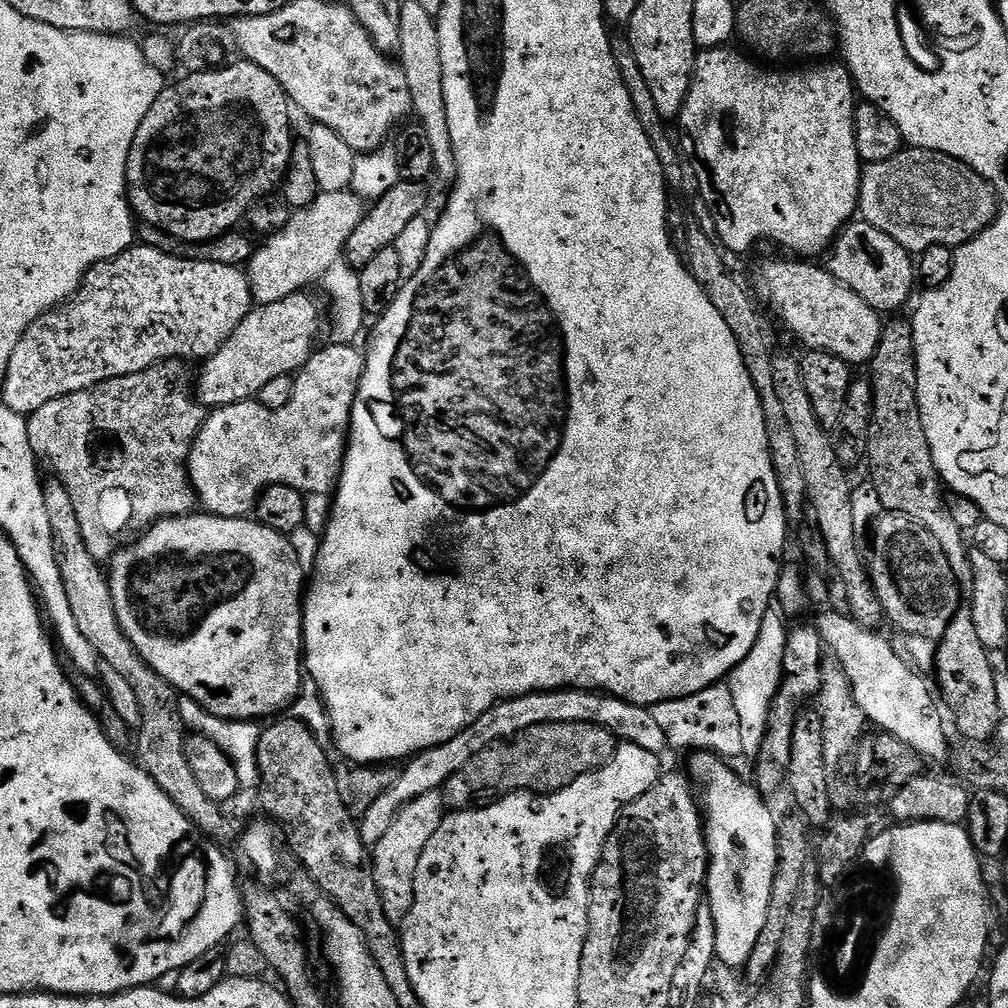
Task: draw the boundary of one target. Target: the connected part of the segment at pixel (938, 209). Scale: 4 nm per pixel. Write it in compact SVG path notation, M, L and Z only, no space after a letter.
M905 146L894 158L867 165L861 171L858 212L867 224L890 234L907 252L919 254L935 244L955 250L992 225L998 215L998 192L993 181L982 178L958 158L950 158L950 154Z

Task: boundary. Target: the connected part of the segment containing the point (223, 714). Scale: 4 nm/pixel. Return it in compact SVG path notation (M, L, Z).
M211 514L191 516L165 516L155 521L137 544L125 543L117 547L115 556L107 569L110 594L114 598L114 612L118 614L118 626L130 638L134 650L142 654L146 666L157 672L180 696L188 696L198 702L210 714L223 720L263 721L263 716L275 717L283 708L291 709L296 697L301 695L302 653L304 651L304 598L306 595L306 572L294 554L291 539L283 532L275 532L262 526L254 518L222 518Z

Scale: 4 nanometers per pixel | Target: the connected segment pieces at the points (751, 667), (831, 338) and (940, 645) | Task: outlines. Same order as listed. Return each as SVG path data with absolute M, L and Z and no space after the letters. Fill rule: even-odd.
M770 608L763 616L762 627L754 646L750 646L750 654L746 654L746 658L742 658L742 662L738 662L736 669L729 672L726 677L730 694L734 698L735 709L738 710L742 750L748 758L759 757L762 742L768 733L769 712L784 673L786 642L790 631L786 623L787 619L781 611Z
M800 258L788 259L792 260L768 260L757 270L755 295L761 301L764 299L784 319L785 326L805 344L805 349L829 352L842 358L849 366L867 365L878 350L882 327L881 313L875 312L866 302L862 302L862 298L858 298L858 294L854 294L850 286L838 282L838 278L834 278L827 267L820 265L819 268L816 265L819 263L805 262Z
M971 607L967 608L961 608L959 612L956 613L956 617L952 619L948 623L948 629L944 631L944 636L938 641L938 643L935 645L934 648L934 673L936 672L936 676L938 679L940 679L940 692L939 695L942 697L944 695L943 703L946 705L948 703L948 708L950 711L952 711L952 716L954 719L956 719L956 728L958 731L961 732L962 735L964 735L963 739L965 741L971 742L973 740L982 740L985 742L991 741L993 737L999 733L1000 730L1000 705L1002 703L1002 697L1000 697L1000 692L998 689L996 689L996 672L994 669L992 669L992 660L990 657L990 650L986 646L982 646L982 642L978 638L978 630L974 626L974 618L972 617L972 609Z

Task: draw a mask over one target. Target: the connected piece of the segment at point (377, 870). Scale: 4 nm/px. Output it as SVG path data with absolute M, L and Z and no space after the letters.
M443 791L422 794L422 798L414 798L390 822L390 830L378 838L371 849L374 882L378 894L382 898L382 910L386 910L386 918L394 925L403 925L414 906L414 878L418 874L418 862L422 858L422 850L426 850L426 842L434 838L434 830L444 820L446 805Z

